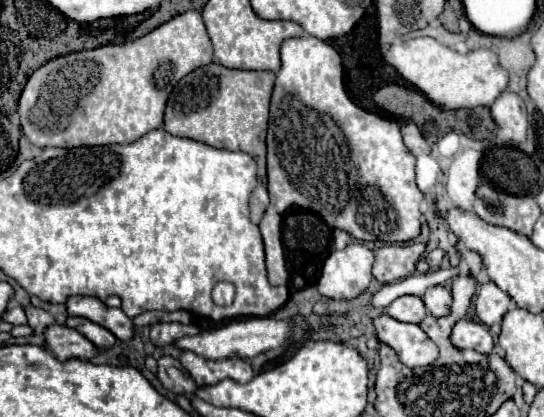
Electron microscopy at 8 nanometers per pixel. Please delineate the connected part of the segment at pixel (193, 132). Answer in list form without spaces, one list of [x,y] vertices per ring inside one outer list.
[[[208,64],[192,74],[184,76],[166,106],[164,130],[172,136],[204,142],[212,148],[240,150],[250,154],[258,164],[258,186],[250,196],[250,220],[258,224],[268,208],[266,190],[266,130],[268,130],[268,108],[274,88],[274,72],[254,70],[230,70],[220,64]]]

